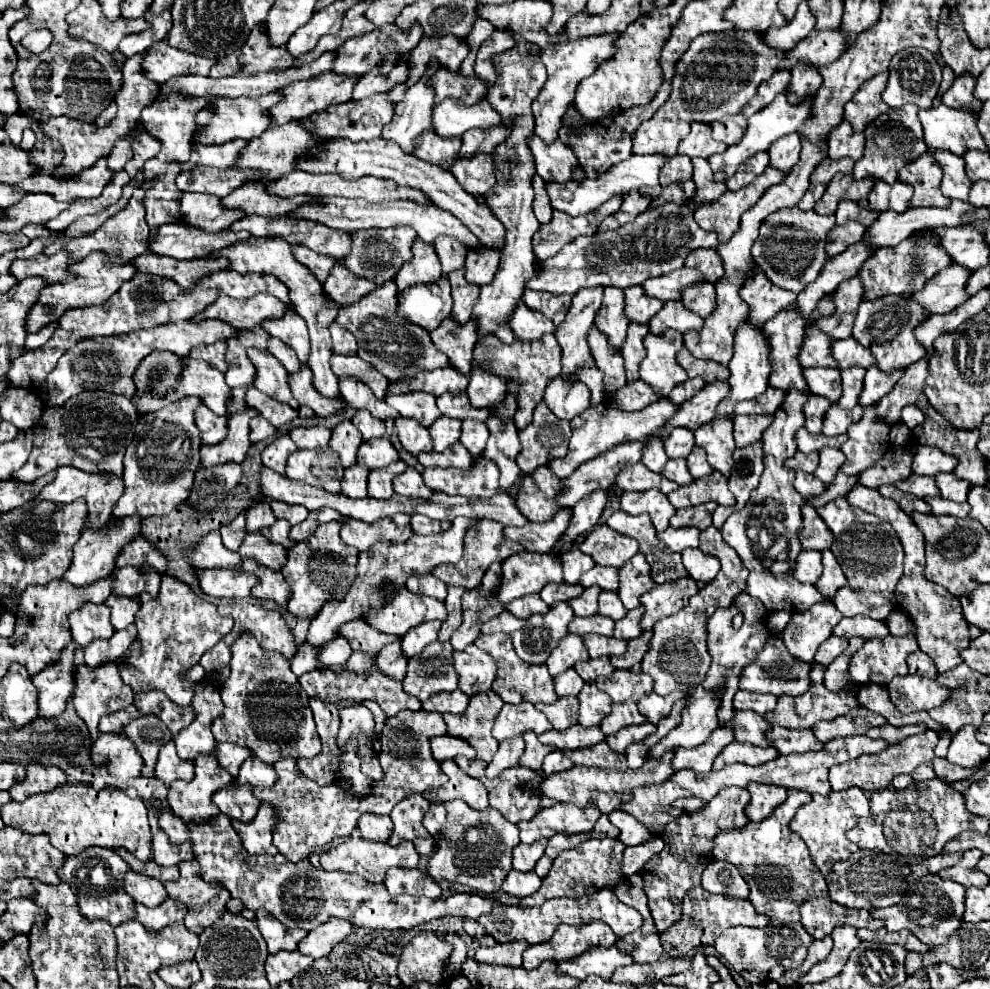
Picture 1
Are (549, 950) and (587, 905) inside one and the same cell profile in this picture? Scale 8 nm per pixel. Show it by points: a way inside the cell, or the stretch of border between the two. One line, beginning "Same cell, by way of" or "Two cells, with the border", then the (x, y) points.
Two cells, with the border (529, 945), (547, 942), (554, 935), (556, 928), (560, 924), (580, 927), (593, 921), (600, 921), (610, 926), (617, 938)

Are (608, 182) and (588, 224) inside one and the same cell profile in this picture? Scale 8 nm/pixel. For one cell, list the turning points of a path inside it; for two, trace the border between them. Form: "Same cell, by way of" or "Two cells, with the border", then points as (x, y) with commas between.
Two cells, with the border (553, 210), (559, 210), (576, 217), (596, 211), (602, 204), (605, 204), (614, 196), (620, 195), (622, 197)

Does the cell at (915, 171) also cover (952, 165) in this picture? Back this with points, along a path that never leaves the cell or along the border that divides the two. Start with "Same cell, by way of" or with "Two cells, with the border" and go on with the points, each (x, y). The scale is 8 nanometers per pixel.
Two cells, with the border (931, 151), (938, 166), (943, 170), (942, 194), (946, 198), (951, 199)

